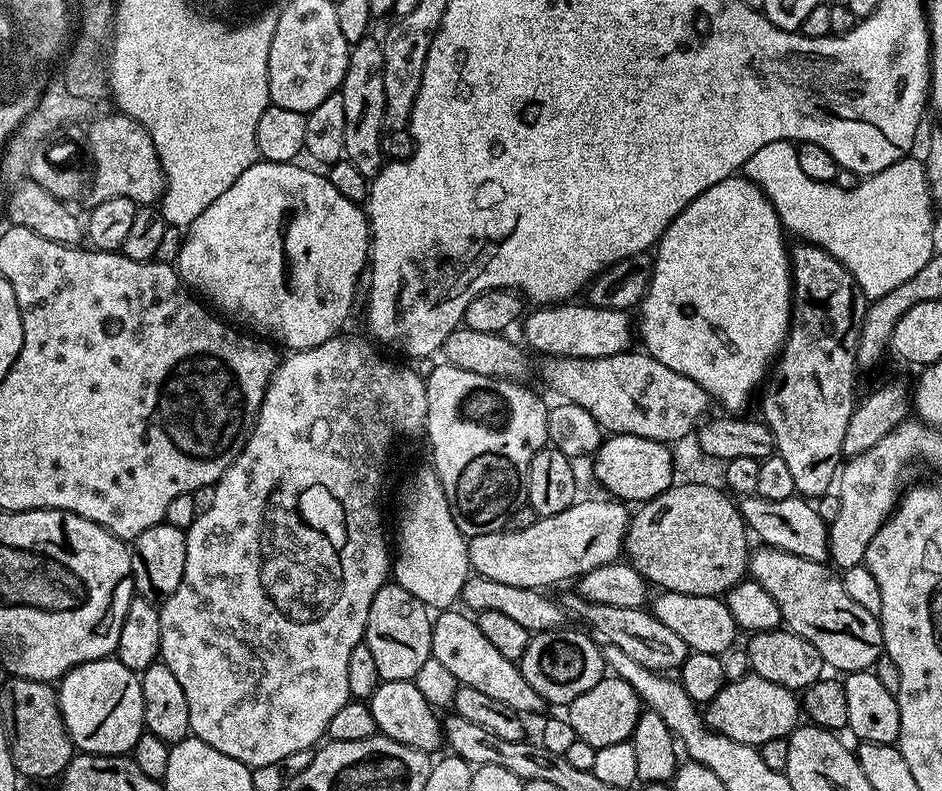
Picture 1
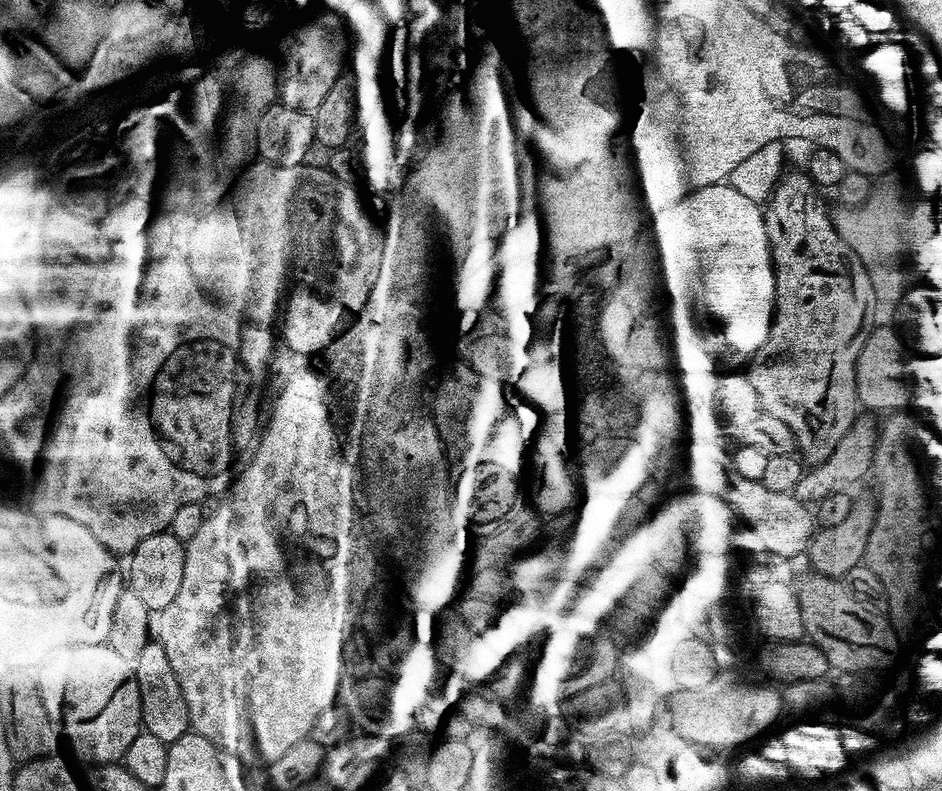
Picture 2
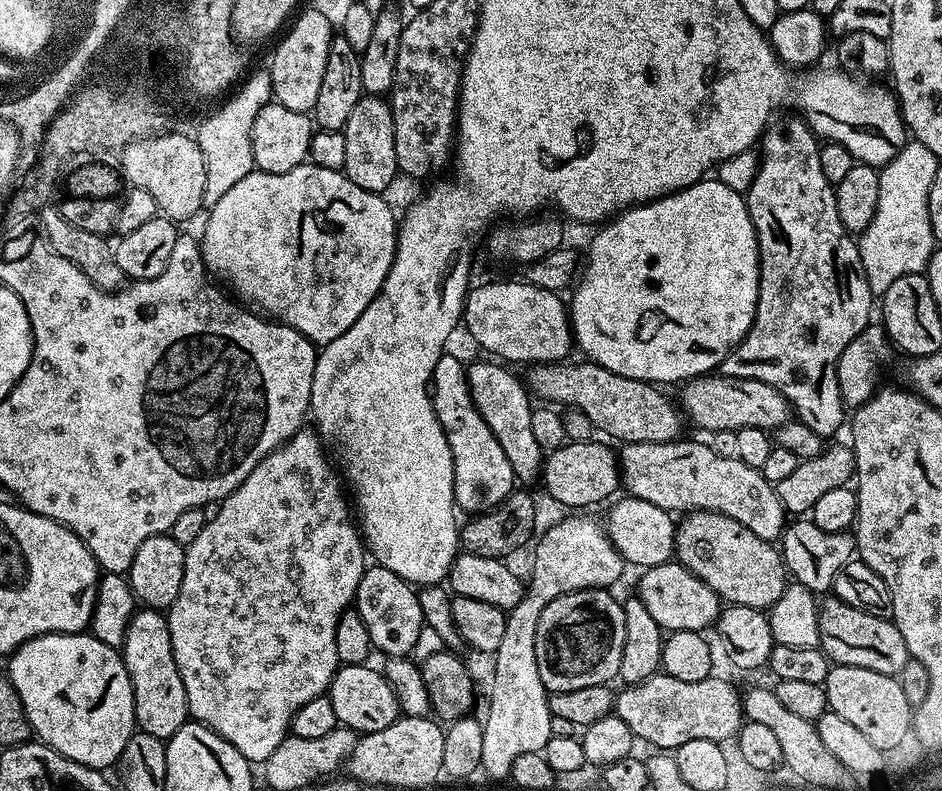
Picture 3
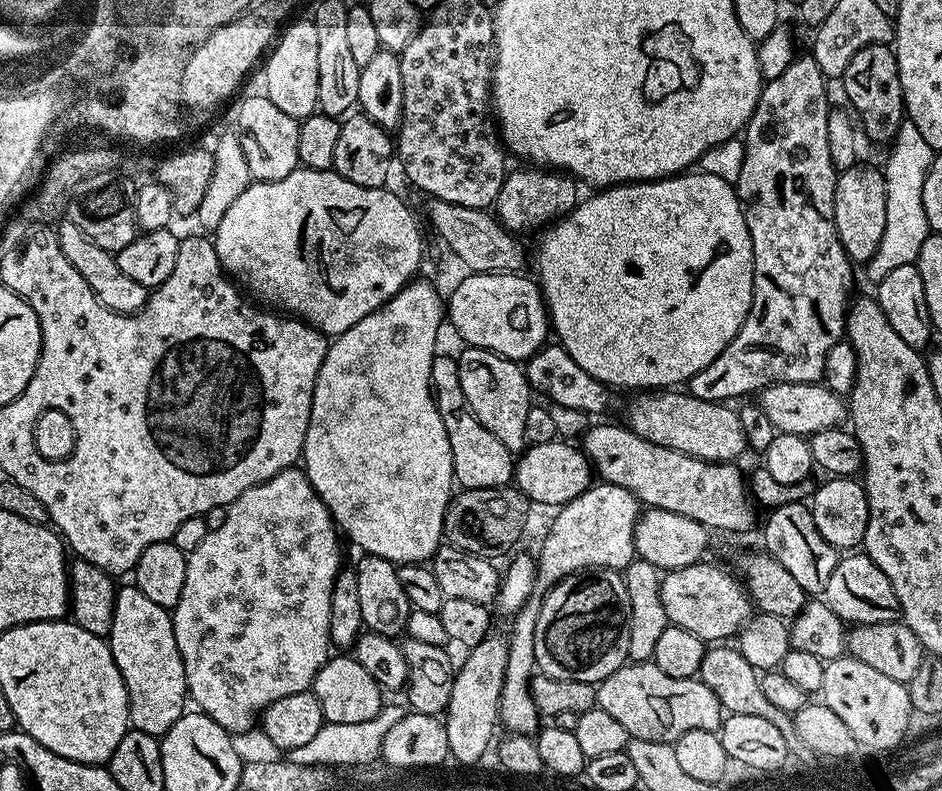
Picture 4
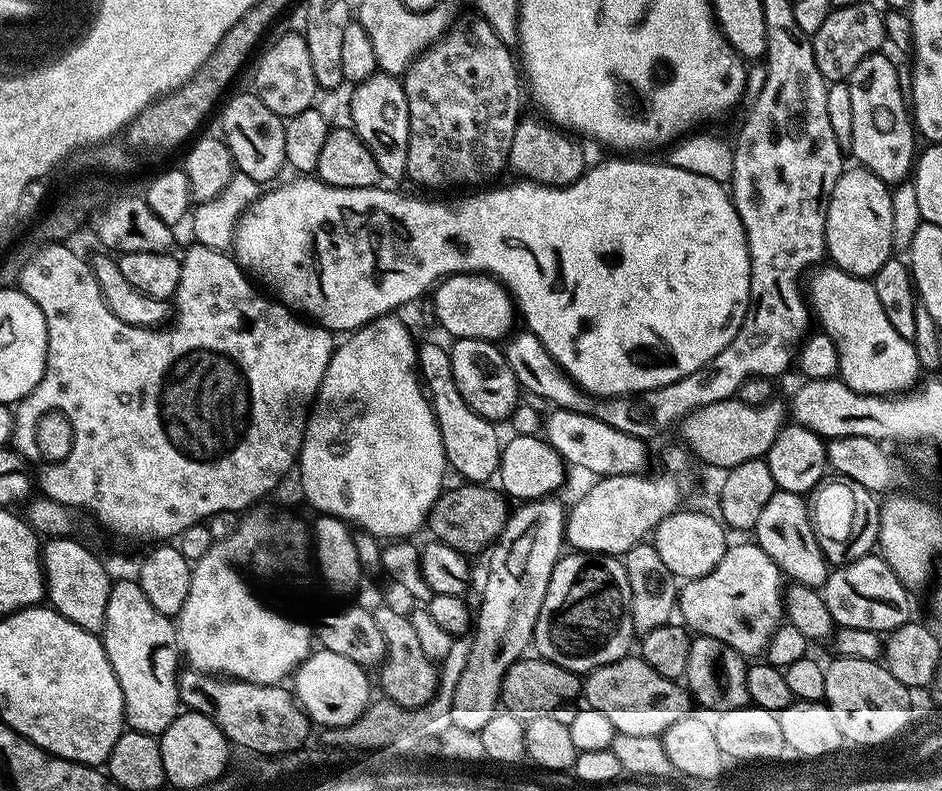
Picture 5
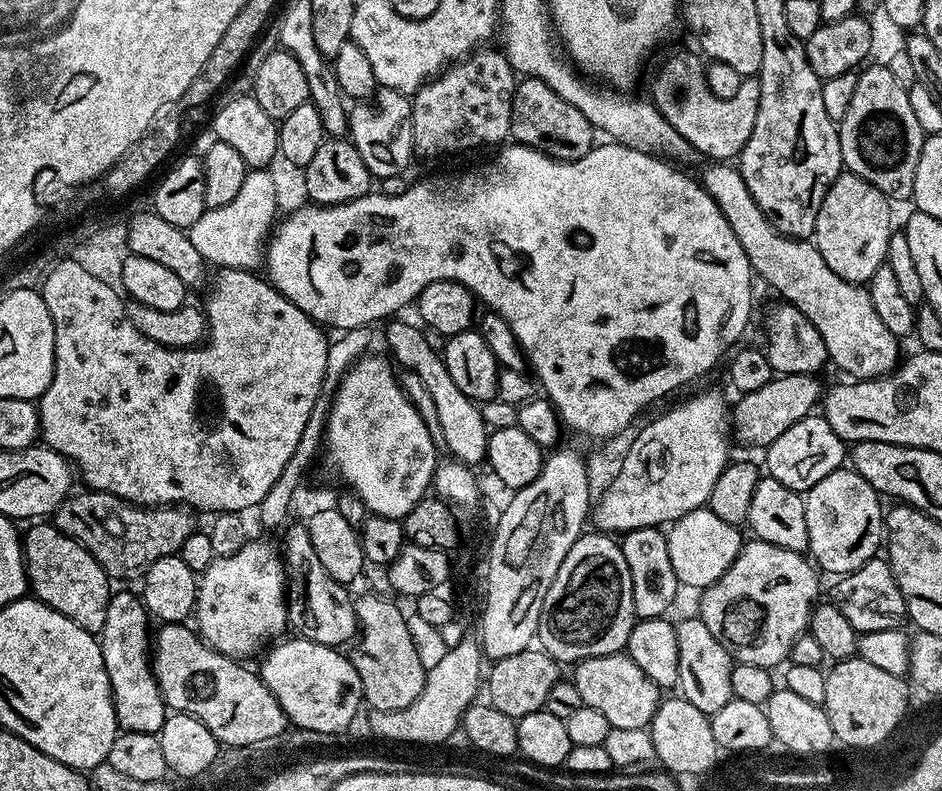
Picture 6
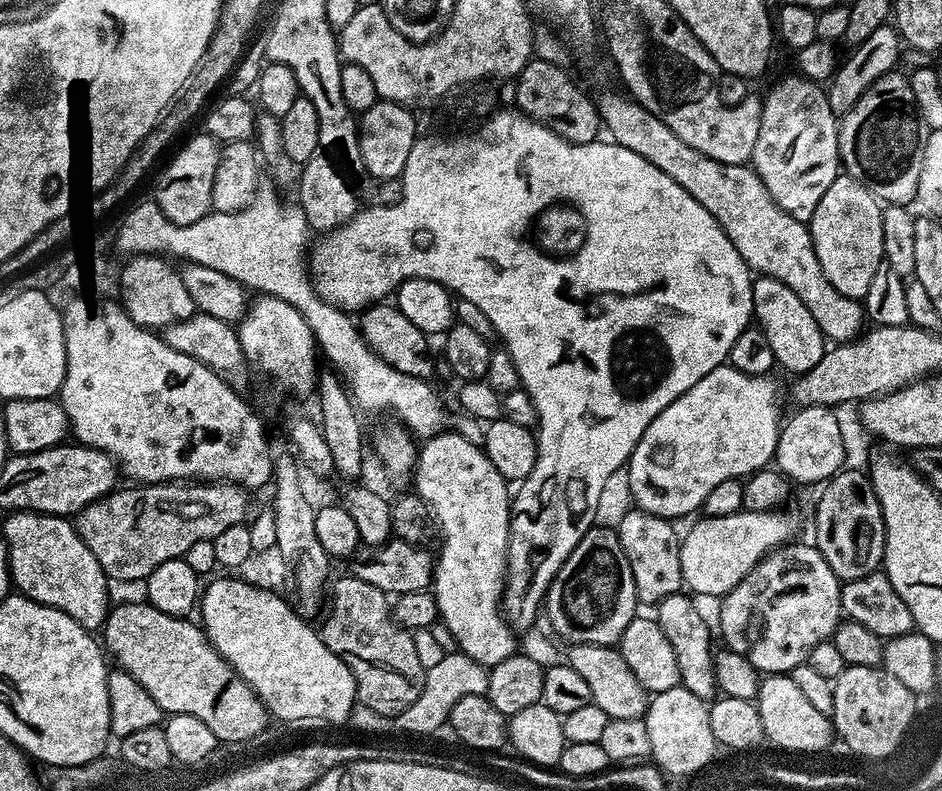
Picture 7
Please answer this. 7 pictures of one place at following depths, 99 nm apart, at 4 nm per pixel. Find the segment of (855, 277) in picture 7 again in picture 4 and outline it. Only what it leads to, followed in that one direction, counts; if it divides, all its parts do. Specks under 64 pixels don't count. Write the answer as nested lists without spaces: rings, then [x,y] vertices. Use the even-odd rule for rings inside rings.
[[[857,162],[853,168],[839,173],[834,190],[834,222],[842,250],[853,262],[867,262],[878,250],[882,234],[886,230],[886,182],[879,167],[871,168],[865,162]]]

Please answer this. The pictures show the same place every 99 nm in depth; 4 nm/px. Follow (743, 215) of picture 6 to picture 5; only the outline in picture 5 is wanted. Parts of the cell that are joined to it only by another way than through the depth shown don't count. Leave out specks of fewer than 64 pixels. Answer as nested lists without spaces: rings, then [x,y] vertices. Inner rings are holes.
[[[835,266],[824,267],[817,267],[807,277],[806,303],[815,323],[820,323],[817,325],[838,350],[838,379],[866,396],[894,396],[915,388],[922,376],[916,347],[886,318],[875,283]]]

